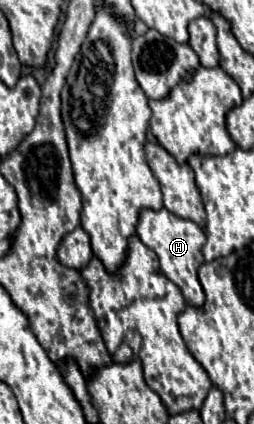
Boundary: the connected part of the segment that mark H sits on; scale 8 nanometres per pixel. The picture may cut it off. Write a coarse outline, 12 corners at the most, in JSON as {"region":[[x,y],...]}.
{"region":[[142,209],[136,235],[160,273],[200,307],[204,229],[168,209]]}

